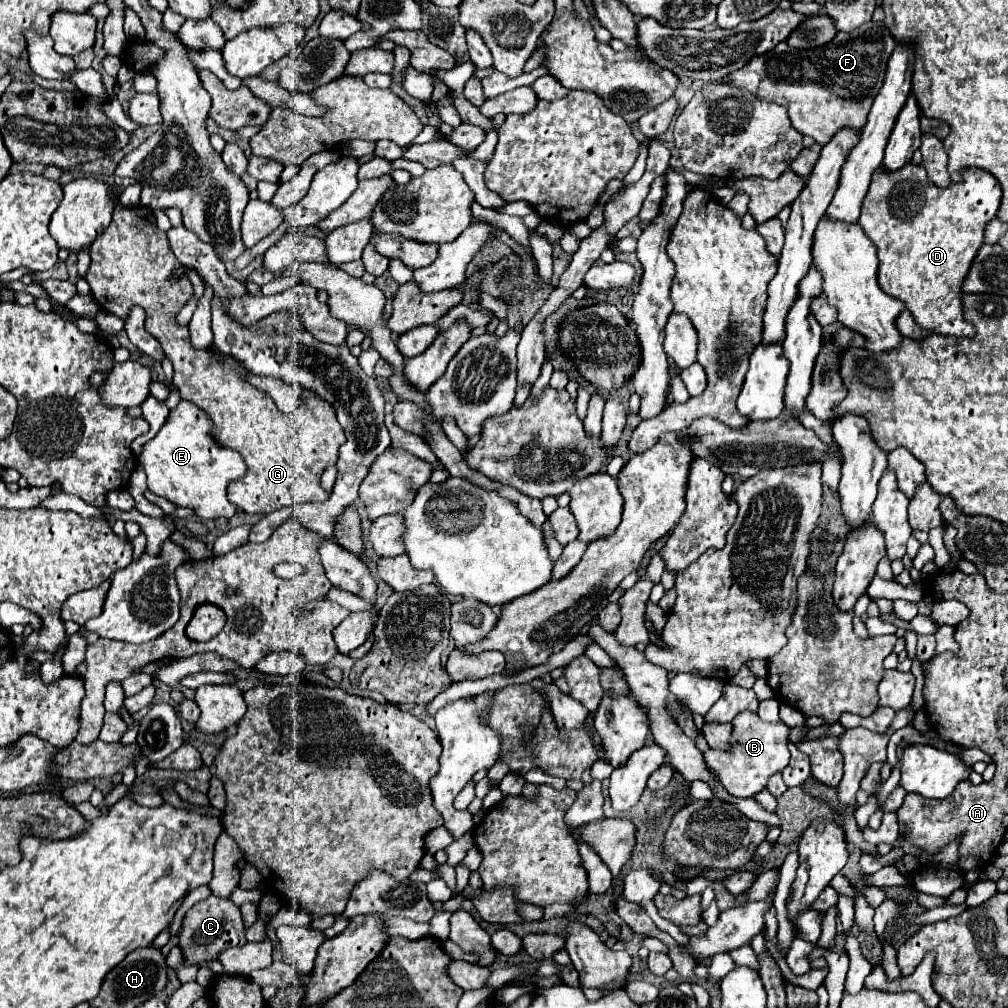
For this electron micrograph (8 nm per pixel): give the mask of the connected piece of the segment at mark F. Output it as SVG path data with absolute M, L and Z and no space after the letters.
M868 22L852 34L838 32L836 38L822 48L796 50L780 42L768 54L752 58L740 70L730 74L730 86L748 90L764 102L776 102L790 110L792 126L800 134L812 136L818 144L826 144L836 130L844 126L862 128L872 102L882 88L886 62L896 48L896 40L884 24Z

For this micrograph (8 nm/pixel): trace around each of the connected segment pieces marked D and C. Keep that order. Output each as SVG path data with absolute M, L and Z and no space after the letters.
M902 166L896 172L884 172L884 168L876 168L872 174L870 190L862 204L862 214L858 224L866 232L866 236L876 244L880 270L878 270L878 284L880 288L902 300L906 308L914 314L918 326L932 330L934 334L944 336L974 336L974 326L964 322L962 316L962 280L968 274L972 258L976 256L978 248L984 244L984 226L996 216L1000 206L1000 184L992 174L986 170L968 168L962 174L962 182L952 182L946 188L938 188L926 176L922 166Z
M210 896L198 904L194 904L186 916L184 916L184 928L180 934L180 948L184 952L184 958L190 964L198 964L202 960L216 960L220 950L242 946L246 942L244 938L244 920L240 914L240 908L230 898Z

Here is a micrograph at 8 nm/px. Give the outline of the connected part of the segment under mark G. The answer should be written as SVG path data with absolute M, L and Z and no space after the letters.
M112 186L112 196L114 196L114 214L110 226L94 240L90 246L90 270L84 276L92 288L92 296L96 298L98 306L120 320L128 318L128 310L132 306L140 306L146 312L146 330L152 334L164 348L166 358L174 366L174 382L180 388L182 400L194 402L198 408L202 408L214 422L214 436L218 438L220 444L238 450L246 462L246 474L244 478L231 483L227 489L227 497L232 504L236 504L240 510L248 514L268 514L284 506L298 506L304 502L324 502L328 498L328 492L324 492L318 484L322 472L328 466L334 466L338 460L338 448L346 442L346 434L336 418L336 412L332 410L330 402L324 402L324 398L316 398L312 390L304 390L304 398L298 406L296 412L284 414L276 410L276 404L272 398L256 386L248 384L248 370L236 362L236 358L228 358L228 354L220 354L214 346L208 348L194 348L190 342L188 326L180 326L176 322L176 316L180 308L194 296L192 282L188 274L182 274L180 278L174 276L178 268L182 268L180 262L176 262L176 256L172 254L168 246L168 238L164 230L158 230L156 218L152 210L140 206L140 208L124 208L120 206L118 198L122 194L122 186Z

